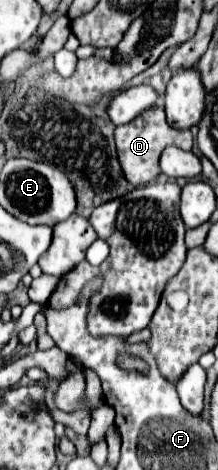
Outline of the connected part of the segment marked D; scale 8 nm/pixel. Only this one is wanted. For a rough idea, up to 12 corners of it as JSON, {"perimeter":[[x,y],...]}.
{"perimeter":[[150,109],[116,127],[116,149],[132,185],[160,175],[164,147],[190,151],[190,131]]}

